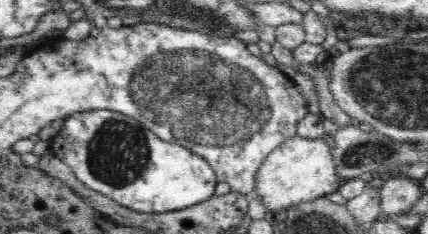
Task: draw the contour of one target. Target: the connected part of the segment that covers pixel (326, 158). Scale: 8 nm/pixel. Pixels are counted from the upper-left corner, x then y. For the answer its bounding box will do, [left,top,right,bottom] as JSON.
[254,133,342,217]

